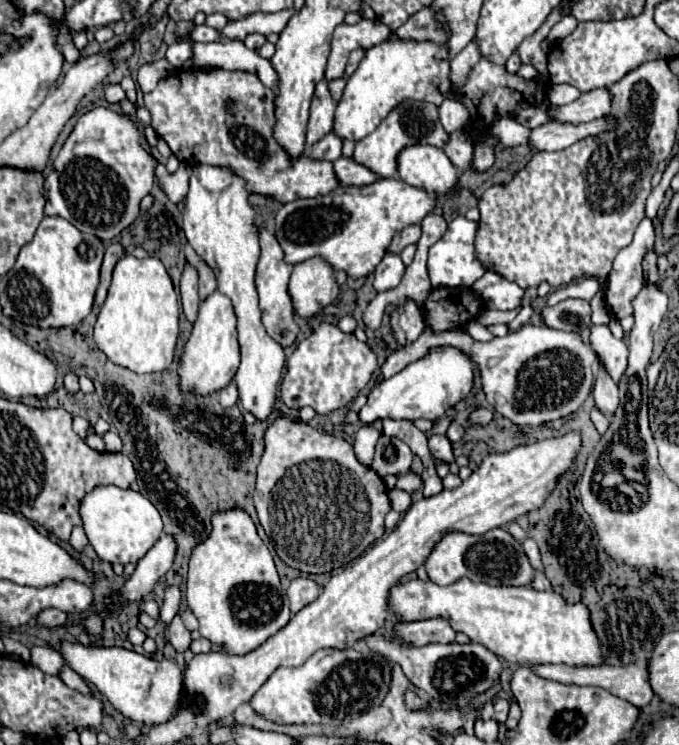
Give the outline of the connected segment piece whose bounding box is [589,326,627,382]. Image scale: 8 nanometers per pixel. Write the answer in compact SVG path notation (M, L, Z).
M593 326L589 342L599 358L603 358L607 372L615 382L621 380L625 368L627 368L627 346L623 340L617 340L611 336L611 330L607 326Z

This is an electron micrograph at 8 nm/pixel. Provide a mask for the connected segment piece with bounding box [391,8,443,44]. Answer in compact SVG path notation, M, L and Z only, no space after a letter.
M423 8L413 14L401 28L397 28L391 36L399 40L415 40L415 42L435 42L443 40L443 32L435 28L435 16L431 16L431 8Z

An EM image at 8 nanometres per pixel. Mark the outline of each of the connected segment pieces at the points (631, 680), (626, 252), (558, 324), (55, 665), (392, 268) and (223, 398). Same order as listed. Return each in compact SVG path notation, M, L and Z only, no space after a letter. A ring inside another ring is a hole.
M539 664L539 666L531 666L531 670L545 678L545 680L553 680L559 684L575 684L575 686L599 686L605 688L607 692L611 692L613 696L619 696L627 702L631 702L637 708L643 708L651 702L653 698L653 690L649 684L649 670L647 664L639 666L639 664L627 664L627 666L599 666L599 668L571 668L565 664Z
M643 218L635 230L633 242L619 250L619 254L613 260L613 268L609 272L605 298L611 306L611 312L615 318L631 316L631 300L639 294L639 290L645 284L641 260L647 252L647 248L653 248L655 244L655 228L649 218Z
M563 300L557 306L545 306L541 310L545 326L563 332L581 332L591 326L591 306L587 300Z
M33 648L31 650L31 662L41 668L45 674L51 674L51 676L59 676L61 668L67 664L65 658L53 650L53 648Z
M385 254L385 258L379 262L379 266L375 268L375 280L373 280L373 288L377 292L385 292L391 290L395 286L399 286L401 278L405 274L405 264L401 262L401 258L397 254Z
M231 382L227 388L219 390L219 402L223 404L223 408L235 406L237 400L239 400L239 392L237 392L237 384L235 382Z

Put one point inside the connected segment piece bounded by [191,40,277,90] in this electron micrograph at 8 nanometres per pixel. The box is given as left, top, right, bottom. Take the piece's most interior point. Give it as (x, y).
(230, 54)

